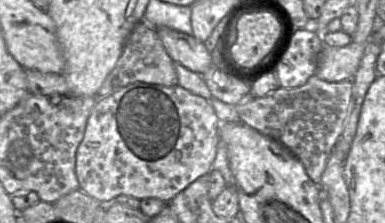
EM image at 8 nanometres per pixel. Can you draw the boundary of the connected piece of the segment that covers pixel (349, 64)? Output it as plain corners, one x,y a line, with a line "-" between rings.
351,42
344,47
323,47
316,74
327,82
352,80
360,65
367,43

